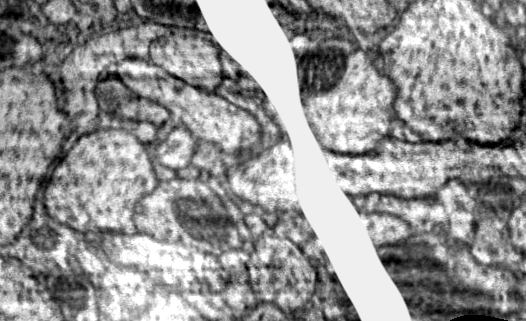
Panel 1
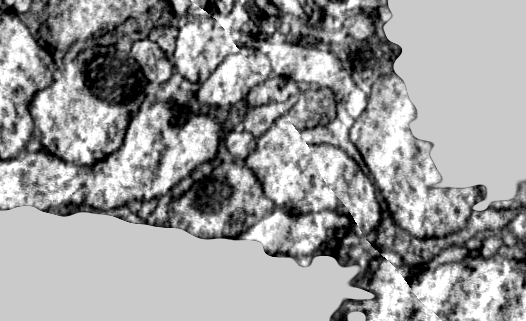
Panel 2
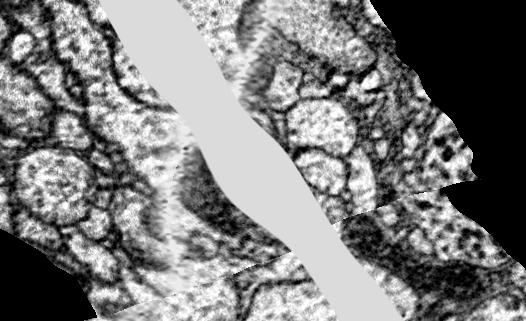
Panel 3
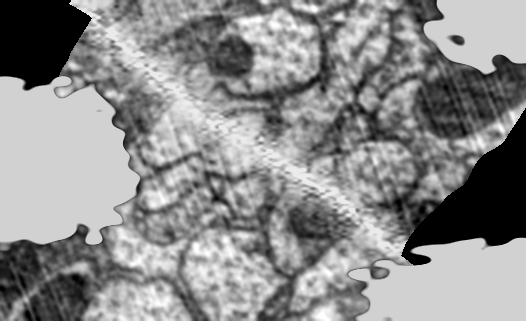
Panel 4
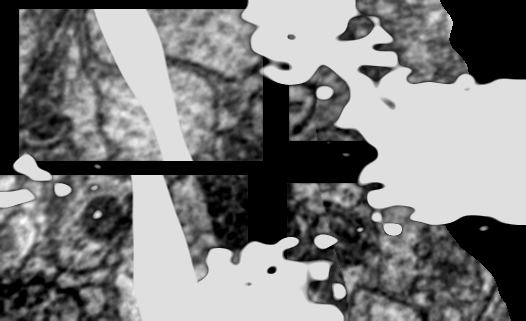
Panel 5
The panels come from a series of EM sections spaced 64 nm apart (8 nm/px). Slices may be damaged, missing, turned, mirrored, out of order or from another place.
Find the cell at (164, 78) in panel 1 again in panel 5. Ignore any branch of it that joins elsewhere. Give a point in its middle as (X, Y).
(295, 104)

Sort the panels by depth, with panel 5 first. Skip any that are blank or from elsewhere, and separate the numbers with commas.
5, 3, 2, 1, 4

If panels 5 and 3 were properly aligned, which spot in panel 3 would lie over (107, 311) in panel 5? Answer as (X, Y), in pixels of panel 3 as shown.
(106, 147)

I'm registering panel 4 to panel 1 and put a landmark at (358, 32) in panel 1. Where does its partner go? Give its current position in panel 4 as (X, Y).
(217, 12)

